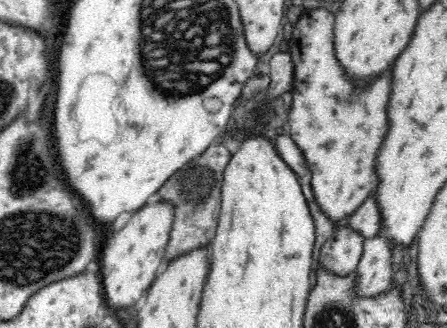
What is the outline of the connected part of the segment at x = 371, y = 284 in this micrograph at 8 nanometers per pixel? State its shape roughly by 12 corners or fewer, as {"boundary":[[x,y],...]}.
{"boundary":[[365,239],[355,293],[376,297],[391,287],[392,243]]}

